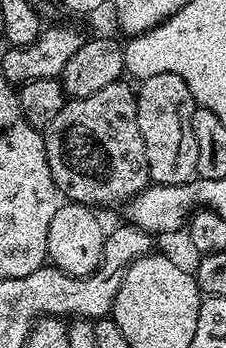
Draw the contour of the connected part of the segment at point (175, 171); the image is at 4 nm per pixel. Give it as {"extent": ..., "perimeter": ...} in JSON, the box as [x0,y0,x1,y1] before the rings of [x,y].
{"extent":[137,74,198,184],"perimeter":[[[156,74],[137,85],[138,121],[140,138],[144,138],[144,150],[148,154],[148,170],[151,181],[155,184],[186,184],[198,176],[196,170],[196,134],[192,130],[192,114],[196,107],[192,90],[176,74]]]}

